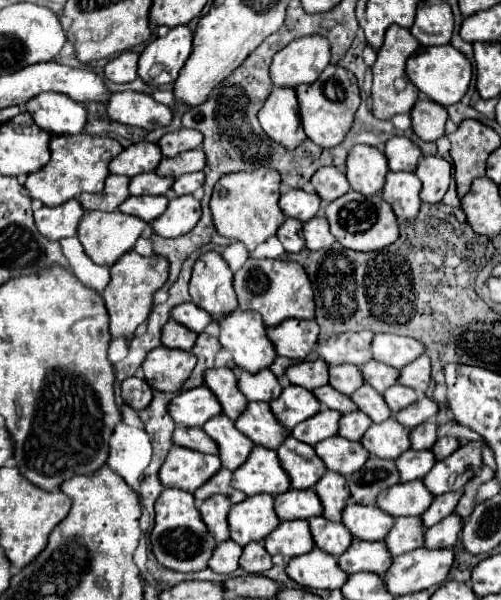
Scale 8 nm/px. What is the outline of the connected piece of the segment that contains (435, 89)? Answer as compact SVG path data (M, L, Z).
M453 45L429 47L429 49L421 47L421 51L417 51L407 61L407 77L431 101L435 101L435 103L439 103L443 107L449 107L449 105L459 103L461 97L467 93L469 83L471 83L471 77L473 77L473 67L465 59L465 55L461 51L457 51Z

